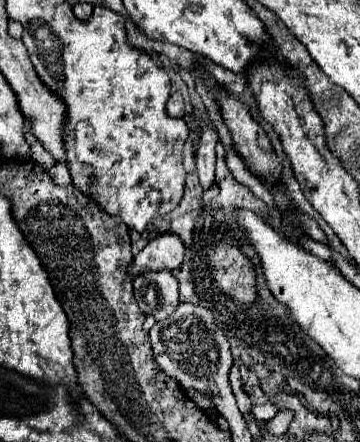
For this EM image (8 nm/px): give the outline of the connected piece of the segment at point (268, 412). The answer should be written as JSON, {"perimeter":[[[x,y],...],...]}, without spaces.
{"perimeter":[[[266,403],[253,406],[252,414],[257,420],[268,420],[273,418],[278,412],[278,408],[275,404]]]}

